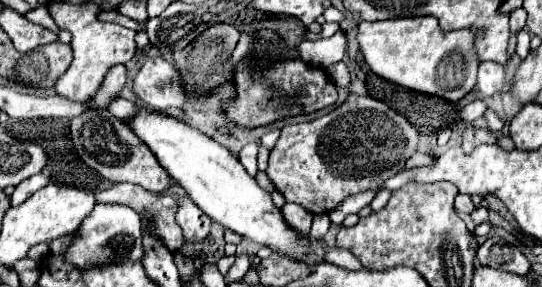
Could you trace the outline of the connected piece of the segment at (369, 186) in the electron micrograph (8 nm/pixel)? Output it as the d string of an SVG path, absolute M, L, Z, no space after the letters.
M350 95L340 107L332 109L328 115L320 119L282 127L278 141L270 151L270 163L266 175L270 177L274 187L284 195L286 201L298 203L306 211L322 215L330 213L350 195L380 189L388 177L404 169L404 163L412 157L416 147L418 147L418 131L398 111L394 111L392 107L388 107L378 99L366 95L360 97Z

